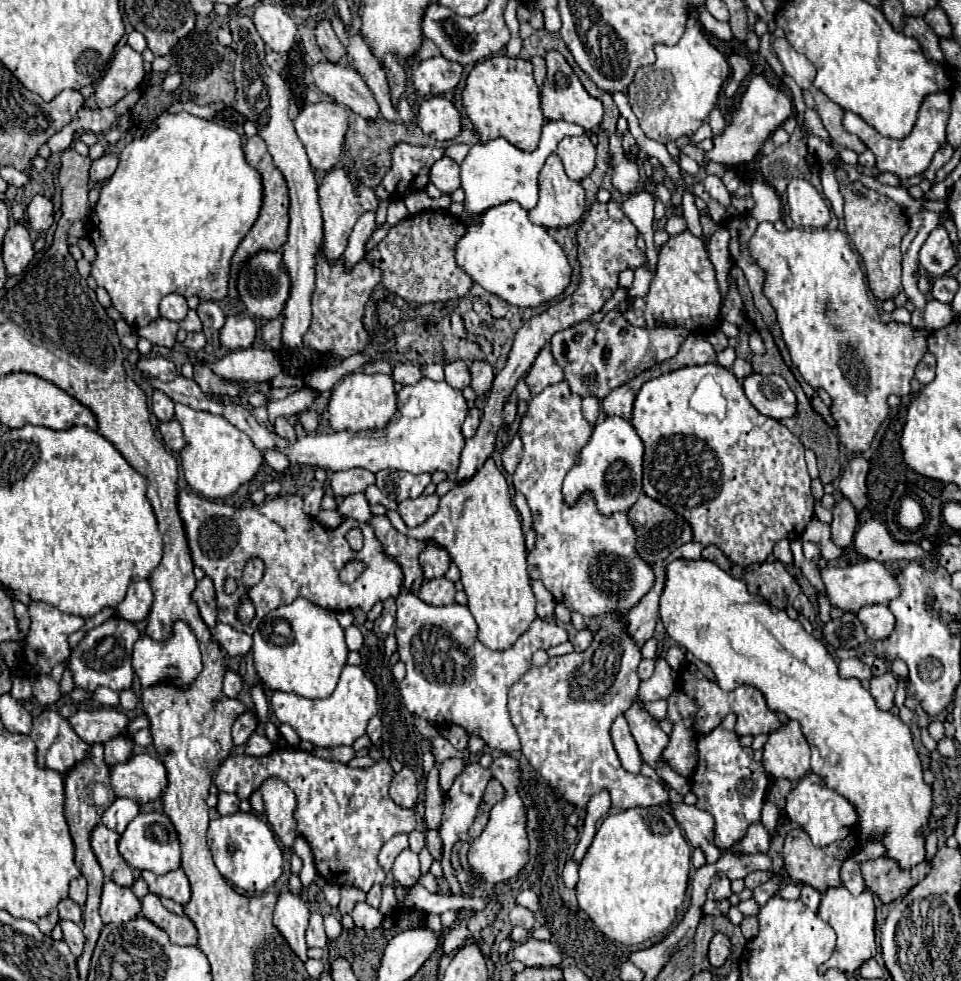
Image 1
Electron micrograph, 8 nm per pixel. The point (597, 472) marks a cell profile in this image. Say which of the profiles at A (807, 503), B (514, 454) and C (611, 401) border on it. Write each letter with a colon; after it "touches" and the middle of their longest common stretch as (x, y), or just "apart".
A: touches (643, 453)
B: apart
C: touches (619, 416)

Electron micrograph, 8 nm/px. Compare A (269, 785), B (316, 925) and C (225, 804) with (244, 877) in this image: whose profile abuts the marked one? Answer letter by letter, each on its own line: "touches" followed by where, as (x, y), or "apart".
A: touches (273, 831)
B: apart
C: touches (230, 813)

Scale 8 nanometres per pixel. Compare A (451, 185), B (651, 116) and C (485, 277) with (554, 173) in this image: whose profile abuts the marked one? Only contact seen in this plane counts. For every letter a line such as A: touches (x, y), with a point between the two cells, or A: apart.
A: apart
B: apart
C: touches (535, 223)

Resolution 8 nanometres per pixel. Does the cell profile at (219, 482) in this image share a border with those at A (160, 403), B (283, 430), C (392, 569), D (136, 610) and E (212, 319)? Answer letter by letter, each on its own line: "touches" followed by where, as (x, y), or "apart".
A: touches (174, 410)
B: apart
C: touches (205, 497)
D: apart
E: apart

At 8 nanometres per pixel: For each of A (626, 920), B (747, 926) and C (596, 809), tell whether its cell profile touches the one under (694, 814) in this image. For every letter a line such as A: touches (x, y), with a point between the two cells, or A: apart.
A: touches (681, 830)
B: apart
C: apart

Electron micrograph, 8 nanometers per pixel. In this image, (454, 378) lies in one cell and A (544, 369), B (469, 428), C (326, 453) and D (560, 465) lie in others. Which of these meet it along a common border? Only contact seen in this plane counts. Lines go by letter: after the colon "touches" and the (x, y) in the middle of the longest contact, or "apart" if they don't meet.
A: apart
B: apart
C: touches (452, 386)
D: apart

